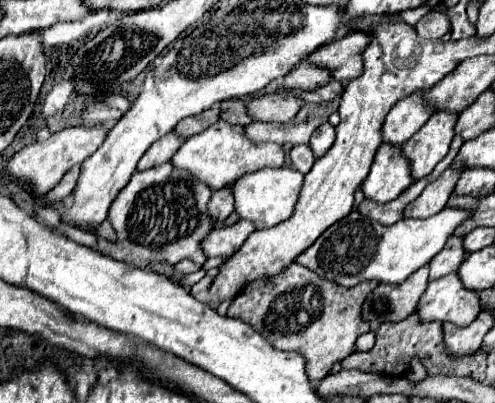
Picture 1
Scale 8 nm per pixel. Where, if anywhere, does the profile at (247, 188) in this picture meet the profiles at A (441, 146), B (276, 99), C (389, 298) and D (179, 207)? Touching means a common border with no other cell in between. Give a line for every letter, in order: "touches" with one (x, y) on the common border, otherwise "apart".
A: apart
B: apart
C: apart
D: apart

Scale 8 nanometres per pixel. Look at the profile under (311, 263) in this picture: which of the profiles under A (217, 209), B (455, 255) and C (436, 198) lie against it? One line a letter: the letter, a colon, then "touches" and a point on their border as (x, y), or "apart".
A: apart
B: touches (440, 249)
C: touches (424, 217)

